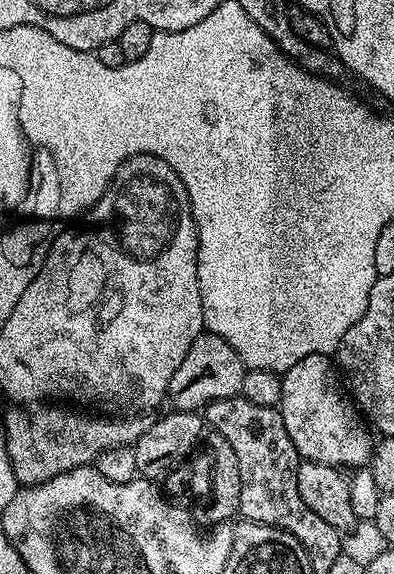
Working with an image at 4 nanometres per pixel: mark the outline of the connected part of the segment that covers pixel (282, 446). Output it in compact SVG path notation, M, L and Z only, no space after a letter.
M240 395L219 399L205 406L203 421L217 432L218 438L231 443L235 460L239 462L239 507L240 516L246 521L263 523L287 531L296 538L303 535L333 535L336 530L303 503L299 495L297 467L299 458L287 427L283 427L283 415L277 407L259 407Z

